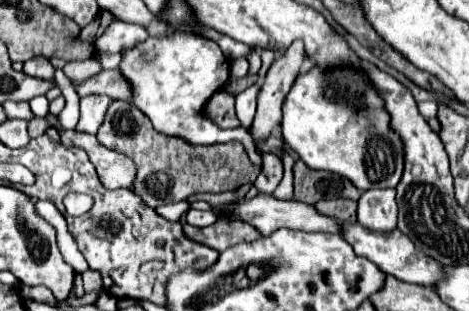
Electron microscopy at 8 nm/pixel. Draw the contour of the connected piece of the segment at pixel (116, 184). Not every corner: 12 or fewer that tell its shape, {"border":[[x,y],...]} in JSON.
{"border":[[61,131],[61,141],[87,151],[107,189],[131,189],[135,165],[95,135]]}

